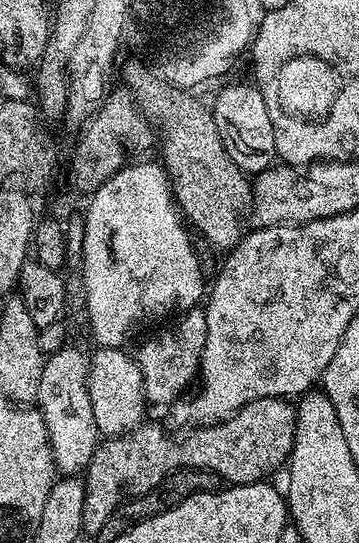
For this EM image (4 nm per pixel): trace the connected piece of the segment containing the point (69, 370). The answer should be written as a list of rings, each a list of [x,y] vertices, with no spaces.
[[[63,345],[43,362],[36,406],[48,429],[50,452],[55,472],[63,476],[85,472],[100,442],[96,417],[92,417],[92,401],[88,382],[88,355],[78,347]]]

